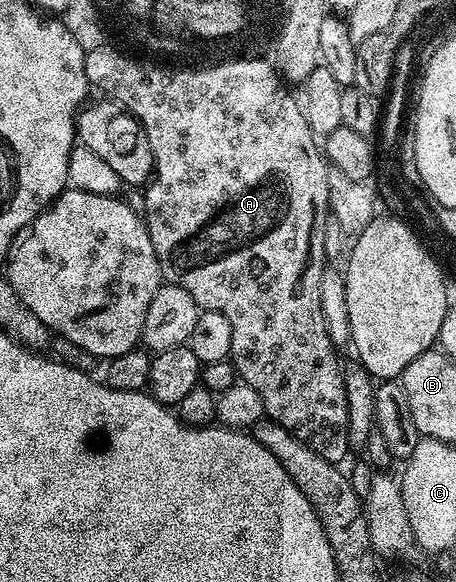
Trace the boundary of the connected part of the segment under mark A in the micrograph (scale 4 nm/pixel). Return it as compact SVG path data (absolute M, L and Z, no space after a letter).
M102 46L95 50L95 53L85 53L85 74L87 81L92 87L95 86L99 90L104 90L108 99L114 100L119 104L124 111L129 114L133 114L135 118L142 124L143 131L149 136L149 148L153 152L153 160L155 161L155 173L150 182L147 183L144 193L144 208L145 208L145 221L147 223L147 231L149 236L153 240L153 248L155 249L155 255L159 261L159 273L164 283L171 283L173 285L179 285L185 289L189 296L199 306L200 311L205 310L216 310L221 312L221 316L225 316L225 320L229 320L229 325L233 328L233 344L231 345L231 356L229 361L235 366L235 373L245 384L249 384L255 391L261 396L263 401L263 409L266 417L275 421L279 425L283 425L285 429L293 434L297 440L301 443L308 445L313 452L317 453L318 456L324 457L329 462L336 464L342 463L342 458L346 456L347 450L349 451L348 435L347 435L347 400L346 400L346 384L344 382L344 367L339 367L339 358L337 353L337 347L331 342L330 337L326 332L325 316L322 315L321 298L322 298L322 274L325 267L325 259L323 255L323 232L322 229L317 225L317 219L328 213L329 202L329 176L327 175L329 169L329 163L325 157L324 151L317 143L316 134L309 128L309 124L305 120L303 115L303 107L297 101L293 95L289 94L288 87L277 86L275 78L271 75L271 70L267 69L267 66L260 65L258 62L245 62L239 63L235 66L224 66L222 69L210 70L206 73L201 69L189 68L189 70L175 70L175 68L169 68L168 70L152 70L146 69L144 66L137 66L133 62L124 61L124 58L120 58L119 54L112 53Z

